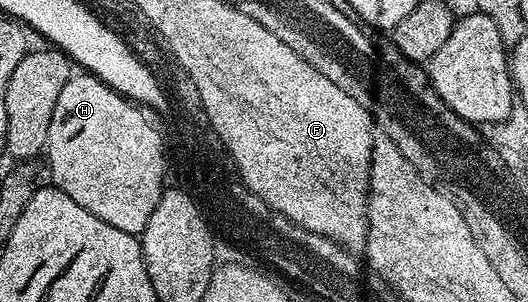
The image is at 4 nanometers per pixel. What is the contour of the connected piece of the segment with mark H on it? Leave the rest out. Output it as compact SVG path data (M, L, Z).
M82 71L71 75L68 83L60 91L60 99L56 99L56 111L52 111L52 123L48 127L48 139L44 150L44 158L50 164L50 177L53 184L68 199L76 199L84 211L92 211L96 219L104 219L104 223L112 223L112 227L120 227L120 231L128 231L141 235L144 227L148 227L146 217L150 217L150 209L154 209L154 201L158 201L158 181L162 181L162 149L158 149L158 137L154 137L152 126L142 117L138 117L139 106L111 89L105 81L99 81L89 72Z

